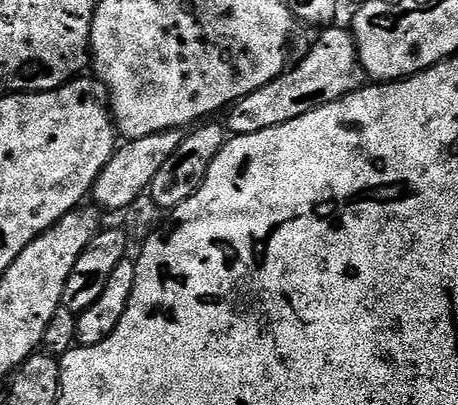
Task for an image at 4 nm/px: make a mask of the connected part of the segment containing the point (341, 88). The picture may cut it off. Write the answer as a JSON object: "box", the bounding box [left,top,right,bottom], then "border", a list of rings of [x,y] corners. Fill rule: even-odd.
{"box":[228,26,364,136],"border":[[[326,26],[321,29],[322,37],[307,50],[306,57],[298,65],[295,63],[289,70],[281,72],[275,80],[268,82],[268,86],[260,86],[260,90],[248,94],[229,109],[228,128],[233,135],[247,136],[260,130],[268,130],[272,126],[280,126],[284,122],[292,122],[300,118],[300,114],[308,114],[363,87],[364,73],[362,63],[358,61],[354,33],[349,27],[334,27]]]}

